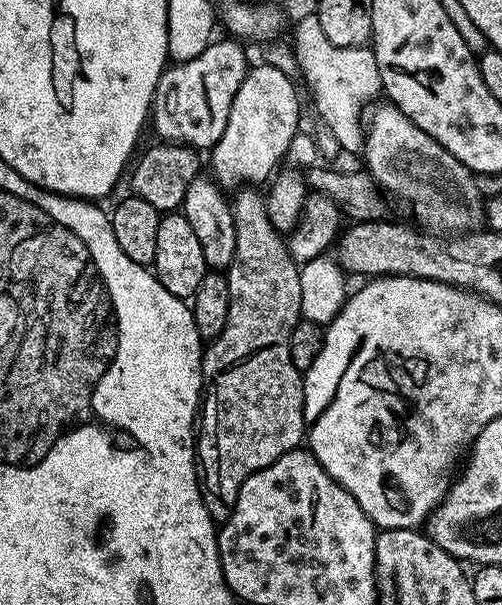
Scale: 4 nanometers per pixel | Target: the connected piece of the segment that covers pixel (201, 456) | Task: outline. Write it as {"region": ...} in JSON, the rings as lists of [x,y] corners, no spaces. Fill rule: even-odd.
{"region":[[[241,186],[232,193],[231,207],[233,210],[233,221],[235,222],[235,258],[230,262],[227,275],[229,278],[229,289],[231,290],[231,302],[227,306],[227,324],[223,330],[208,341],[201,357],[201,375],[203,377],[203,403],[199,408],[199,431],[195,436],[195,463],[199,473],[199,483],[201,486],[201,497],[207,506],[207,510],[213,515],[214,521],[224,522],[229,519],[233,512],[235,502],[239,498],[239,490],[243,482],[251,474],[271,466],[283,454],[287,454],[292,448],[302,447],[305,440],[305,381],[302,372],[297,369],[295,362],[291,362],[291,350],[289,349],[289,339],[291,330],[295,330],[297,321],[302,319],[301,295],[299,294],[299,274],[301,269],[297,261],[291,258],[287,240],[281,232],[272,225],[271,218],[268,217],[268,206],[266,197],[253,186]]]}

